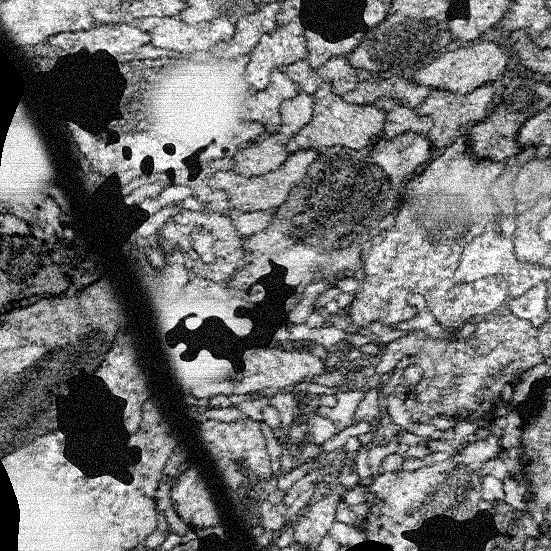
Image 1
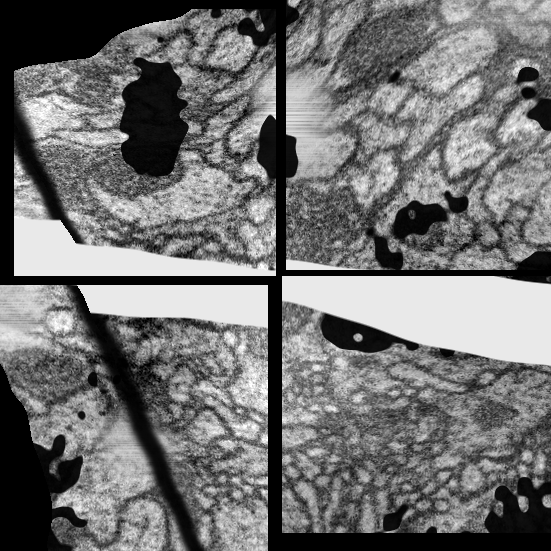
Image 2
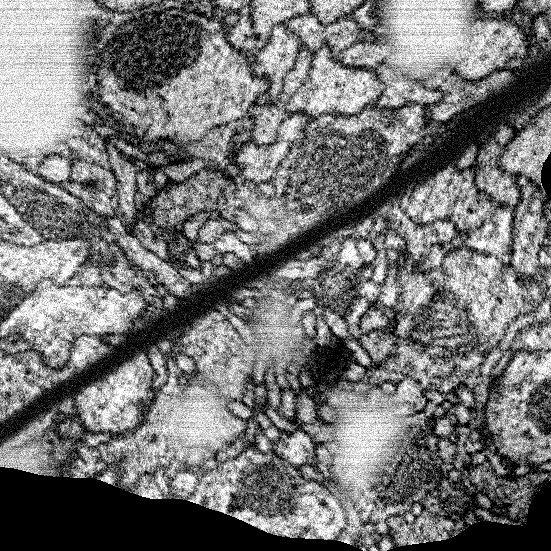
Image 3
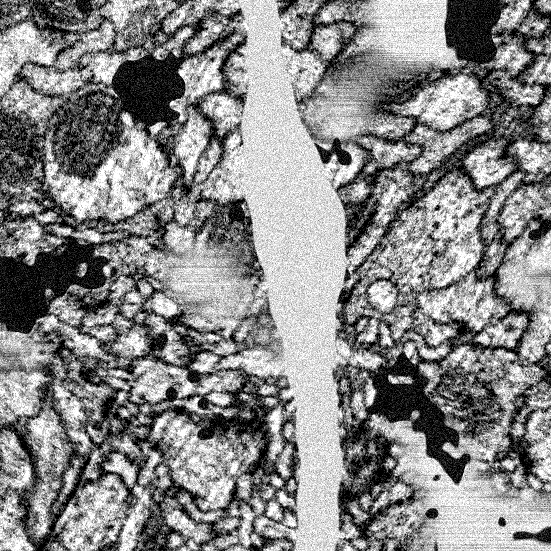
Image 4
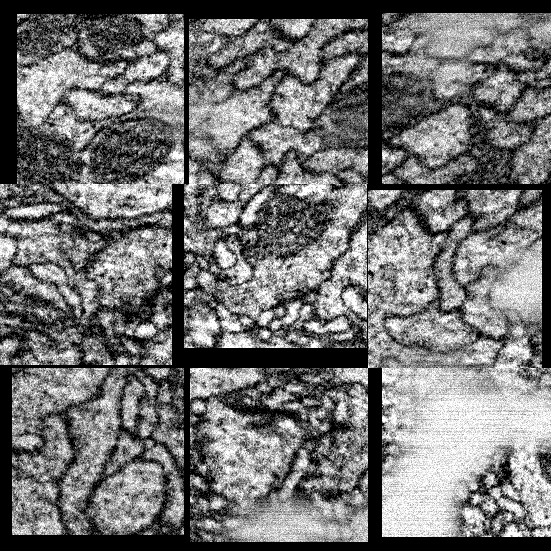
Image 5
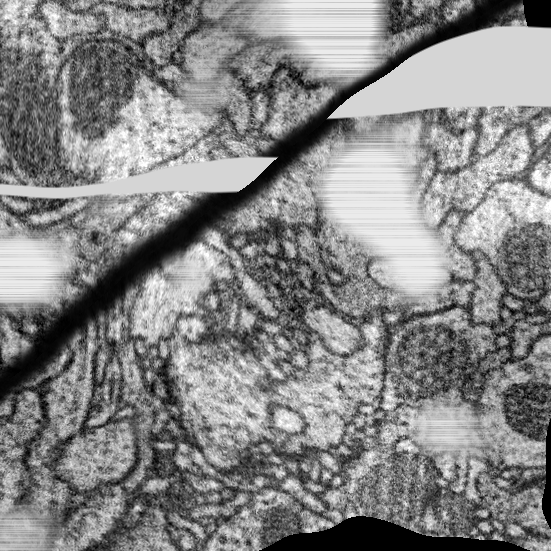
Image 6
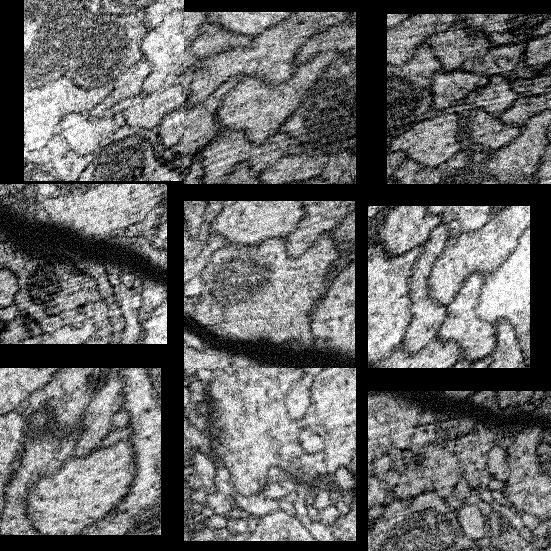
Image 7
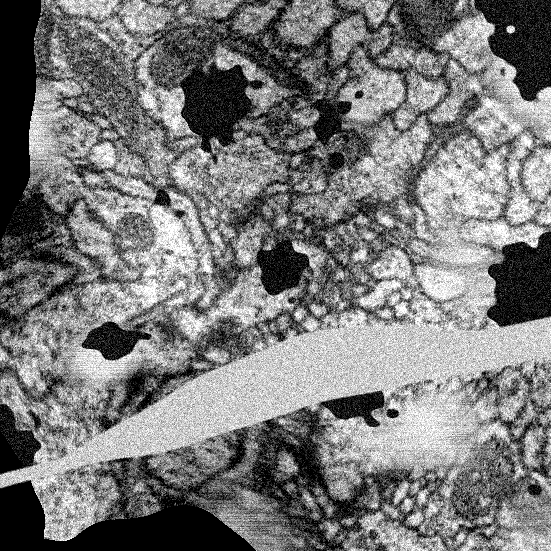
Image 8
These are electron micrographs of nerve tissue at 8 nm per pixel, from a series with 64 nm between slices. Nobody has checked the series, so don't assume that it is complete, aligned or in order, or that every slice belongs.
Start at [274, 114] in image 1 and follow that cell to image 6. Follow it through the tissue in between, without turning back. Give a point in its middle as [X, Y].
[229, 98]

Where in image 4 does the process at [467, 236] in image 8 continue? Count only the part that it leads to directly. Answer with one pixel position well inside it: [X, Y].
[474, 306]

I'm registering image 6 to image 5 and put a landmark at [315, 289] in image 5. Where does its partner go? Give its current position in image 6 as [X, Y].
[295, 229]

